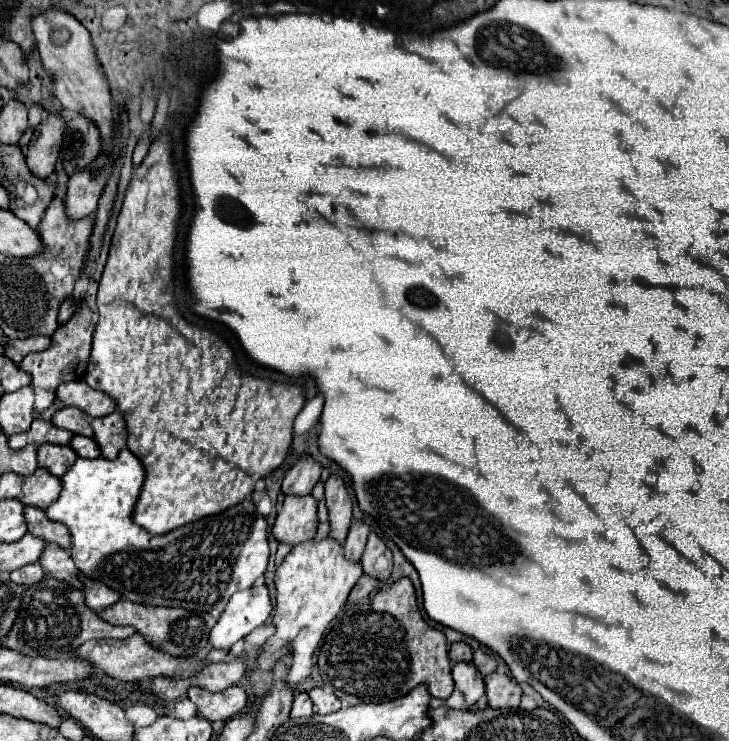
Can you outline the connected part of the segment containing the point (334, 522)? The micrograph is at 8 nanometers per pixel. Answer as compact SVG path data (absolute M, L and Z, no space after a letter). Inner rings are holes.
M329 476L325 482L325 504L329 510L329 524L331 524L331 538L343 540L347 538L347 528L351 526L351 500L347 488L341 478Z

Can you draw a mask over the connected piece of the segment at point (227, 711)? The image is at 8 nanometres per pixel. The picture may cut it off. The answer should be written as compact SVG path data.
M231 686L219 694L211 694L201 688L189 688L187 698L197 706L197 716L209 722L225 722L237 716L247 704L247 694L239 686Z

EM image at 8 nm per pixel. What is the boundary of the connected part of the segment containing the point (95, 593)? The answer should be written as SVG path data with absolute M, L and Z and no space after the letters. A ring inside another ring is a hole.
M79 576L79 580L83 582L83 592L85 592L85 604L99 612L107 606L113 606L117 600L119 600L119 592L111 590L111 588L105 588L105 584L99 584L87 576Z

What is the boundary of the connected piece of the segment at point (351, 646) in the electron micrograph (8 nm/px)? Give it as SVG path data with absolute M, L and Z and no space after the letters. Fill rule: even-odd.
M401 578L395 584L391 584L385 592L383 590L377 592L367 602L367 612L351 612L351 608L339 612L339 616L329 628L329 634L325 636L319 654L319 672L323 678L323 690L335 694L347 706L355 706L363 702L389 702L399 696L405 696L415 686L425 684L433 698L447 700L455 688L447 650L449 644L445 634L431 628L419 614L411 580Z

